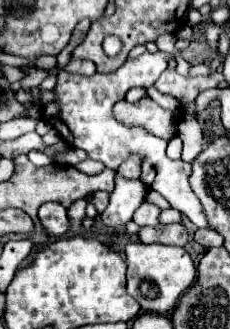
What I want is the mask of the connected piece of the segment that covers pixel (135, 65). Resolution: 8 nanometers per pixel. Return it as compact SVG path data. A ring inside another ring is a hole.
M144 52L140 58L130 58L130 64L120 66L111 74L96 73L92 77L84 77L58 72L58 86L54 90L58 94L58 102L44 106L44 120L60 132L64 142L68 142L74 148L82 148L88 154L88 158L102 162L110 170L118 170L120 162L126 160L132 152L142 154L144 164L140 180L148 188L160 192L176 210L188 216L198 228L210 228L208 220L204 218L200 200L188 184L192 166L184 164L182 160L170 160L166 156L166 142L162 138L150 134L140 126L124 126L122 122L116 122L116 118L112 116L112 106L126 96L128 88L154 84L160 78L160 74L168 68L168 62L172 58L174 54Z

